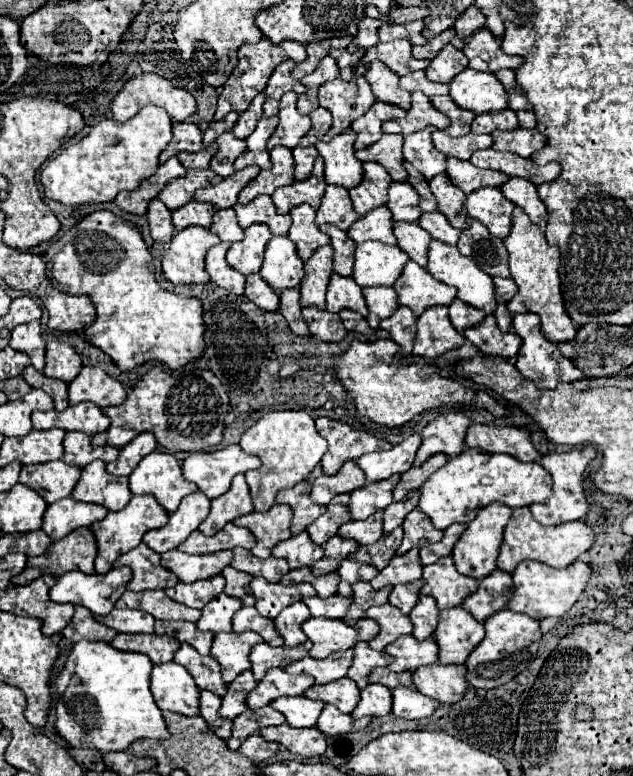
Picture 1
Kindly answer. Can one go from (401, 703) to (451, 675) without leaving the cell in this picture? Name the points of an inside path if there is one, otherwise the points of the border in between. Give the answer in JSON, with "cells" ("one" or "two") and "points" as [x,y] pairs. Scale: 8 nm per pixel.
{"cells":"two","points":[[415,689],[418,689],[418,692],[421,692],[422,694],[424,694],[424,696],[437,700],[439,702],[439,705]]}

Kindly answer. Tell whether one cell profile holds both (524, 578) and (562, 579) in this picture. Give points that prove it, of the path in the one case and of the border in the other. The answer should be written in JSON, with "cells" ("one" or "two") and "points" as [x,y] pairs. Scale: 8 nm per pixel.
{"cells":"one","points":[[543,581]]}

